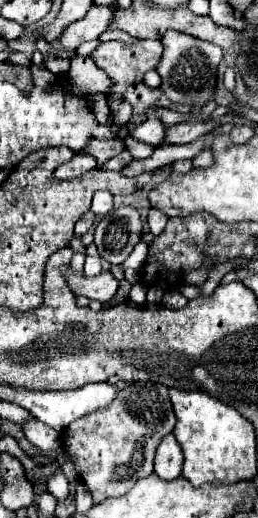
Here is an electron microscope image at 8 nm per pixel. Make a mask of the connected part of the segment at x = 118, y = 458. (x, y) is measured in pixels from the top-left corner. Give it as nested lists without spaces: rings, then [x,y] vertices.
[[[135,382],[135,384],[123,386],[109,406],[97,412],[91,412],[81,420],[75,420],[73,424],[69,424],[69,428],[65,428],[63,432],[63,446],[67,446],[67,452],[75,464],[75,470],[81,482],[87,484],[87,488],[91,490],[93,500],[103,502],[105,498],[127,494],[137,480],[153,474],[155,450],[159,442],[173,432],[173,428],[175,428],[175,412],[169,400],[169,388],[155,382]]]

